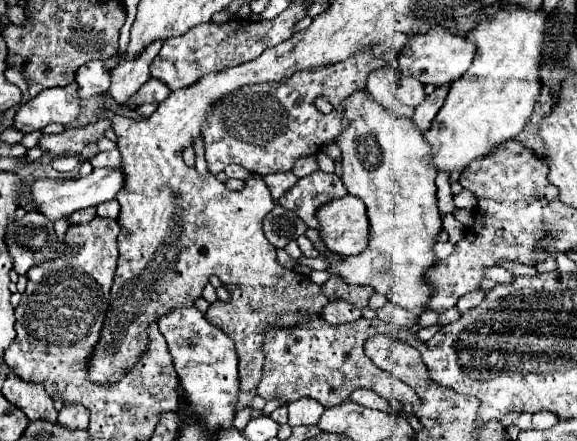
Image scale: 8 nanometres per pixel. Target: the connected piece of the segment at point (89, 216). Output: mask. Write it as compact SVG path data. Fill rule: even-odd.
M90 207L90 209L78 209L70 215L70 223L86 223L86 221L92 221L96 217L96 207Z

